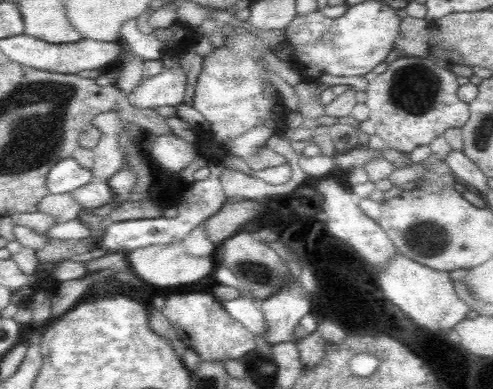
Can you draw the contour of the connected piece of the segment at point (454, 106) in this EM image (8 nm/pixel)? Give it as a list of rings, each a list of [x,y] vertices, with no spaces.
[[[416,57],[398,58],[388,64],[386,72],[378,74],[366,91],[369,120],[375,125],[375,134],[404,154],[416,146],[430,145],[448,128],[464,127],[470,117],[468,103],[457,96],[459,85],[456,74],[436,66],[433,60]]]

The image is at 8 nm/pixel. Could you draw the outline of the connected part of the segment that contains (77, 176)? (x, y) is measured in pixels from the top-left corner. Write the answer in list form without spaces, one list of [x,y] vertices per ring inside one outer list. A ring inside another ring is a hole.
[[[74,157],[59,160],[47,174],[49,193],[72,192],[80,186],[91,183],[93,174],[88,167],[82,167]]]

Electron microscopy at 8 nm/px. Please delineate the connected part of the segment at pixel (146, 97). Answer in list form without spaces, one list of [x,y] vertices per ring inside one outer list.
[[[182,66],[174,70],[162,70],[160,74],[149,80],[140,82],[128,97],[128,101],[137,108],[156,109],[184,103],[187,86],[186,72]]]

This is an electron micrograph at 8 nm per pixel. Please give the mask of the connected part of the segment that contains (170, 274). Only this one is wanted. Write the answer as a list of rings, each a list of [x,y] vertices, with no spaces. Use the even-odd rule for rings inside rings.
[[[182,241],[142,247],[126,253],[126,257],[128,257],[132,271],[154,286],[180,286],[180,284],[198,282],[201,278],[208,276],[216,265],[213,256],[196,257],[186,253]]]

